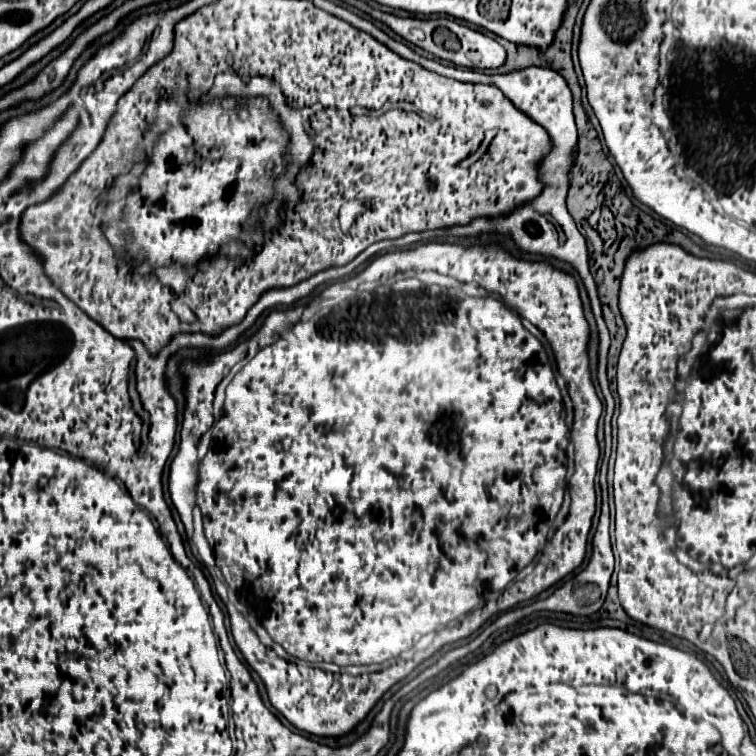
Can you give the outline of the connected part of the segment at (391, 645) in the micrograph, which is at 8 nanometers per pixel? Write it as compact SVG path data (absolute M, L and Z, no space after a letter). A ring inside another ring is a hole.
M427 242L427 244L421 244L421 246L415 246L415 248L409 248L409 250L395 250L395 252L387 252L387 254L381 254L381 256L377 256L377 258L375 258L375 260L373 260L373 262L371 262L371 264L369 264L369 266L367 266L367 268L365 268L365 270L363 270L363 272L361 272L361 279L354 279L354 278L355 278L355 277L353 277L353 278L351 278L351 279L348 279L348 280L345 280L345 281L342 281L342 282L339 282L339 283L336 283L336 284L333 284L333 285L331 285L331 286L329 286L329 287L327 287L327 288L326 288L326 289L325 289L325 290L323 290L323 292L322 292L322 293L321 293L321 295L320 295L320 296L322 296L322 297L324 297L324 301L323 301L323 306L324 306L324 307L333 307L333 308L325 308L325 310L321 310L321 312L317 312L317 314L315 314L315 316L313 316L313 318L311 318L311 320L299 320L299 318L301 318L301 310L303 310L303 308L301 308L301 306L299 306L299 308L289 308L289 310L273 310L273 312L271 312L271 314L269 314L269 316L267 316L267 318L265 318L265 322L263 322L263 326L261 326L261 328L259 328L259 330L257 330L257 332L255 332L255 334L253 334L253 336L251 336L251 338L247 338L247 340L245 340L245 342L239 342L239 344L237 344L237 346L233 346L233 348L231 348L231 350L227 350L227 352L223 352L223 354L215 354L215 356L207 356L207 358L205 358L205 360L183 360L183 362L181 362L181 366L179 366L179 372L181 372L181 374L183 374L183 378L185 378L185 382L183 382L183 396L185 396L185 410L183 410L183 422L181 422L181 442L179 442L179 452L177 452L177 456L175 456L175 458L173 458L173 462L171 462L171 468L169 468L169 494L171 494L171 502L173 502L173 506L175 506L175 508L177 508L177 512L179 512L179 518L181 518L181 522L183 522L183 524L185 524L185 530L186 530L186 534L187 534L187 537L188 537L188 540L189 540L189 539L191 539L191 538L192 538L192 539L191 539L191 541L192 541L192 543L193 543L193 544L194 544L194 545L195 545L195 546L196 546L196 548L197 548L197 551L198 551L198 554L199 554L199 558L200 558L200 560L201 560L201 561L202 561L202 564L203 564L203 565L204 565L204 566L206 566L206 567L207 567L207 568L208 568L208 569L209 569L209 570L210 570L210 571L211 571L211 572L212 572L212 573L213 573L213 570L215 570L215 571L216 571L216 574L217 574L217 575L220 575L220 576L221 576L221 577L222 577L222 574L221 574L221 572L223 572L223 576L225 576L225 580L227 580L227 584L229 584L229 588L231 588L231 586L233 586L233 588L235 588L235 592L237 592L237 596L239 596L239 600L241 600L241 602L243 602L243 604L245 604L245 606L247 606L247 608L249 608L249 610L251 610L251 612L253 612L253 614L255 614L255 616L257 616L257 620L259 620L259 624L261 624L261 626L263 626L263 628L265 628L265 630L267 630L267 632L265 632L265 630L263 630L263 628L261 628L261 626L259 626L259 624L257 624L257 620L255 620L255 618L251 618L251 626L253 626L253 628L255 628L255 630L253 630L253 628L251 628L251 626L249 626L249 622L247 622L247 620L245 620L245 618L243 618L243 616L241 616L241 614L239 614L239 612L237 612L237 610L235 610L235 606L233 606L233 604L225 604L225 606L227 606L227 612L229 612L229 620L231 620L231 632L233 632L233 640L235 640L235 644L237 644L237 648L239 648L239 652L241 652L241 654L243 654L243 658L245 658L245 662L247 662L247 664L249 664L249 666L251 666L251 668L253 668L253 670L255 670L255 672L257 672L257 674L259 674L259 676L261 676L261 680L263 680L263 684L265 684L265 690L267 690L267 696L269 696L269 702L271 702L271 706L273 706L273 708L275 708L275 710L277 710L277 712L281 712L281 714L283 714L283 716L285 716L285 718L287 718L287 720L289 720L289 722L291 722L291 724L293 724L293 726L295 726L295 728L297 728L297 730L301 730L301 732L307 732L307 734L313 734L313 736L323 736L323 738L341 738L341 736L345 736L345 734L349 734L349 732L351 732L351 730L353 730L353 728L355 728L355 726L357 726L357 724L361 724L361 722L363 722L363 720L365 720L365 716L367 716L367 714L369 714L369 712L371 712L371 710L373 710L373 706L375 706L375 704L377 704L377 702L379 702L379 700L381 700L381 698L383 698L383 694L385 694L385 692L387 692L387 690L389 690L389 688L391 688L391 686L393 686L393 684L395 684L395 682L399 682L399 680L403 680L403 678L405 678L405 676L409 676L409 674L411 674L411 672L413 672L413 670L415 670L415 668L417 668L417 666L419 666L419 664L421 664L421 662L423 662L423 660L427 660L427 658L431 658L431 656L433 656L433 652L437 652L437 650L441 650L441 648L443 648L443 646L447 646L447 644L453 644L453 642L457 642L457 640L463 640L463 638L467 638L467 636L471 636L471 634L473 634L473 632L475 632L475 630L479 630L479 628L481 628L481 626L483 626L483 624L485 624L485 622L487 622L487 620L489 620L489 618L491 618L491 616L493 616L493 614L497 614L497 612L501 612L501 610L509 610L509 608L511 608L511 606L513 606L513 604L517 604L517 596L509 596L509 598L505 598L505 594L507 594L507 590L505 590L505 592L501 592L501 594L499 594L499 596L497 596L497 594L495 594L495 592L499 592L499 591L501 591L501 590L503 590L503 589L504 589L504 588L505 588L505 586L507 586L507 585L508 585L508 584L509 584L509 582L513 582L513 580L514 580L514 579L515 579L515 581L520 581L520 580L521 580L521 584L523 584L523 588L527 588L527 586L529 586L529 590L523 590L523 594L521 594L521 596L523 596L523 600L531 600L531 598L533 598L533 596L537 596L537 594L541 594L541 592L543 592L543 588L545 588L545 590L547 590L547 588L549 588L549 586L553 586L553 584L557 584L557 582L559 582L559 580L561 580L561 578L565 578L565 576L567 576L567 574L571 574L571 572L573 572L573 570L577 570L577 568L579 568L579 566L581 566L581 562L583 562L583 560L585 560L585 554L587 554L587 538L589 538L589 530L591 530L591 520L593 520L593 514L595 514L595 488L593 488L593 480L595 480L595 477L596 477L596 474L597 474L597 471L598 471L598 464L599 464L599 444L598 444L598 440L597 440L597 427L598 427L598 422L599 422L599 416L601 416L601 414L602 414L602 412L603 412L603 403L602 403L602 402L601 402L601 400L600 400L600 399L599 399L599 397L598 397L598 396L597 396L597 392L595 392L595 386L593 386L593 380L591 380L591 372L589 372L589 354L587 354L587 348L589 348L589 336L591 336L591 328L589 328L589 324L587 324L587 320L585 320L585 314L583 314L583 304L581 304L581 298L579 298L579 286L577 286L577 280L575 280L575 278L573 278L573 276L571 276L571 274L569 274L569 272L563 272L563 270L561 270L561 268L555 268L555 266L553 266L553 264L549 264L549 262L531 262L531 260L521 260L521 258L515 258L515 256L511 256L511 254L509 254L509 252L507 252L507 250L505 250L505 248L503 248L503 246L501 246L501 244L479 244L479 246L471 246L471 248L463 248L463 246L459 246L459 244L449 244L449 242ZM425 271L434 271L434 272L441 272L441 274L442 274L442 275L443 275L443 274L447 274L447 276L455 276L455 278L457 278L457 280L461 280L461 282L469 282L469 280L475 280L475 282L479 282L479 284L481 284L481 286L483 286L483 288L485 288L485 290L487 290L487 292L490 292L490 293L493 293L493 292L497 292L497 293L493 293L493 294L495 294L495 296L496 296L496 297L495 297L495 298L497 298L497 299L498 299L498 300L495 300L495 298L489 298L489 296L483 296L483 298L473 298L473 296L467 296L467 294L465 294L465 292L463 292L463 290L459 290L459 288L441 288L441 286L435 286L435 284L423 284L423 282L421 282L421 281L420 281L420 276L421 276L421 274L417 274L417 272L425 272ZM381 276L392 276L392 277L391 277L391 278L390 278L390 279L388 279L388 281L387 281L387 283L384 283L384 280L383 280L383 279L376 279L376 280L375 280L375 278L381 278ZM283 328L289 328L289 330L285 330L285 334L281 334L281 336L279 336L279 338L277 338L277 340L275 340L275 337L276 337L276 335L275 335L275 332L281 332L281 330L283 330ZM245 356L253 356L253 357L254 357L254 356L255 356L255 358L253 358L253 360L251 360L251 362L247 362L247 364L245 364L245 366L243 366L243 368L241 368L241 370L239 370L239 372L237 372L237 374L235 374L235 378L233 378L233 380L231 380L231 384L229 384L229 386L227 386L227 398L225 398L225 406L223 406L223 416L221 416L221 418L219 418L219 420L217 420L217 422L215 422L215 424L213 424L213 392L215 392L215 388L217 388L217 384L219 384L219 382L221 382L221 380L223 380L223 376L225 376L225 374L227 374L227 372L229 372L229 370L231 370L231 366L235 366L235 364L237 364L237 362L241 362L241 360L243 360L243 358L245 358ZM554 356L555 356L555 358L557 358L557 366L559 366L559 372L561 372L561 374L563 374L563 376L565 376L565 378L567 378L567 380L569 380L569 393L568 393L568 389L567 389L567 381L566 381L566 380L565 380L565 379L564 379L564 378L562 378L562 376L561 376L561 375L556 375L556 376L557 376L557 377L556 377L556 381L557 381L557 382L555 382L555 374L553 374L553 371L554 371L554 372L556 372L556 371L557 371L557 368L556 368L556 363L555 363L555 359L554 359ZM209 424L213 424L213 426L211 426L211 432L213 432L213 442L210 442L210 443L209 443L209 442L206 442L206 441L204 441L204 440L206 440L206 438L208 438L208 435L207 435L207 437L206 437L206 436L204 436L204 437L202 437L202 440L201 440L201 441L200 441L200 442L199 442L199 438L201 438L201 436L203 436L203 434L205 434L205 430L207 430L207 428L209 428ZM553 522L555 522L555 523L554 523L554 525L555 525L555 528L556 528L556 529L558 529L558 528L559 528L559 527L560 527L560 526L561 526L561 525L562 525L562 524L563 524L563 526L561 526L561 528L559 528L559 530L557 530L557 532L555 532L555 536L553 536L553 538L551 538L551 540L549 540L549 542L547 542L547 536L549 536L549 530L551 530L551 528L553 528ZM483 590L485 590L485 598L487 598L487 596L497 596L497 598L493 598L493 600L489 600L489 604L485 604L485 608L481 608L481 604L479 604L479 606L477 606L477 607L476 607L476 605L477 605L477 602L479 602L479 598L483 598Z

